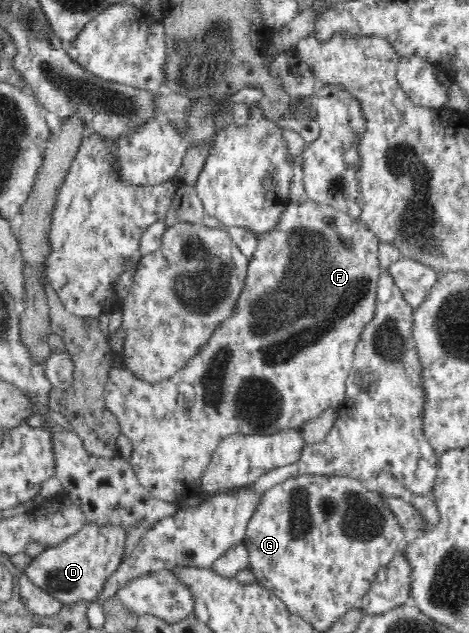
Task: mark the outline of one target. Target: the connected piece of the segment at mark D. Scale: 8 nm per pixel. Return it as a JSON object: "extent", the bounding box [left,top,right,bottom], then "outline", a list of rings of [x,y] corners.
{"extent":[23,522,127,605],"outline":[[[91,522],[87,523],[80,532],[70,536],[64,542],[54,547],[45,548],[41,554],[34,557],[32,562],[26,566],[23,574],[27,576],[27,579],[32,584],[42,588],[44,592],[47,592],[52,598],[59,600],[63,605],[82,599],[88,603],[94,602],[97,592],[103,588],[106,579],[109,579],[116,572],[116,569],[124,560],[126,536],[127,533],[121,528],[116,528],[115,526],[100,527]]]}

